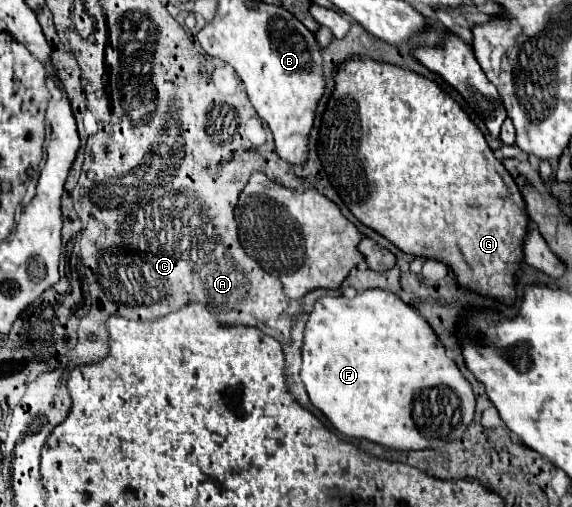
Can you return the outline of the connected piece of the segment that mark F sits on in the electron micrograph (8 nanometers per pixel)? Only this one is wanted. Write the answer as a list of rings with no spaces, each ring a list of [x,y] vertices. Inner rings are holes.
[[[364,290],[358,292],[352,300],[344,298],[344,296],[326,296],[320,298],[306,322],[306,330],[304,330],[304,348],[302,348],[302,382],[308,390],[310,402],[324,412],[324,416],[334,424],[334,428],[346,436],[352,438],[366,438],[370,442],[378,442],[382,446],[390,446],[390,448],[400,448],[400,450],[424,450],[424,448],[434,448],[432,444],[438,444],[438,436],[442,434],[464,434],[464,430],[468,428],[468,424],[474,418],[474,394],[472,394],[472,386],[470,382],[462,376],[462,372],[458,370],[456,362],[452,358],[446,356],[444,346],[438,342],[434,330],[430,328],[430,324],[426,320],[422,320],[416,310],[412,306],[408,306],[406,302],[402,302],[396,294],[388,292],[388,290]]]

